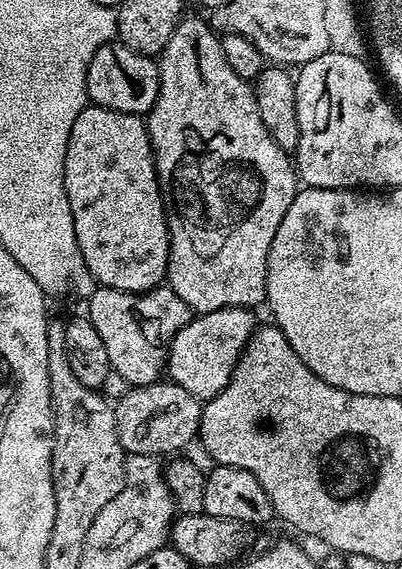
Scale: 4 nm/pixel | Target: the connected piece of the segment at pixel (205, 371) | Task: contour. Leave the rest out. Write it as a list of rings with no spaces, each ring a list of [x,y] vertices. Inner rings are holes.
[[[236,305],[219,311],[211,311],[194,316],[175,335],[167,350],[167,377],[174,385],[191,391],[197,400],[204,403],[227,387],[231,375],[237,370],[241,352],[253,338],[254,329],[259,321],[253,318],[253,309],[244,309]]]

